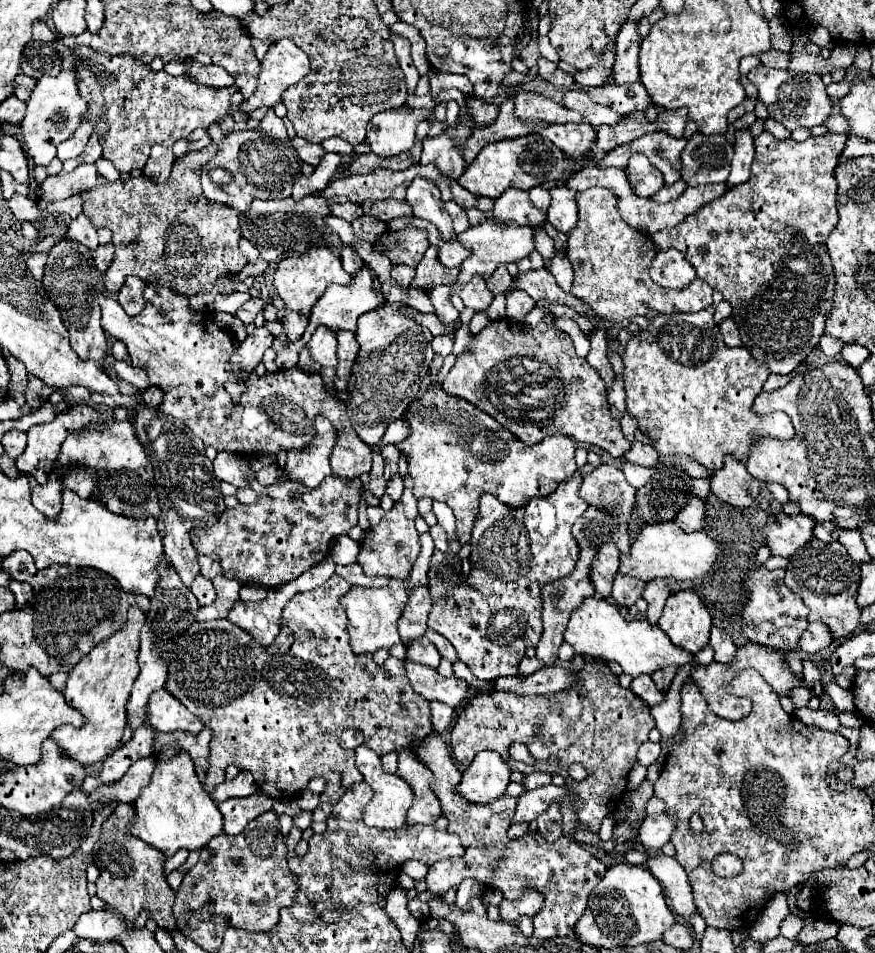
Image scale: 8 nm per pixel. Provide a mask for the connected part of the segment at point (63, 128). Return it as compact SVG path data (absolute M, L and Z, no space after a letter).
M61 71L55 77L41 77L27 101L27 113L21 121L23 143L35 165L49 165L57 155L57 145L69 139L81 123L81 115L87 111L87 103L81 99L73 71Z

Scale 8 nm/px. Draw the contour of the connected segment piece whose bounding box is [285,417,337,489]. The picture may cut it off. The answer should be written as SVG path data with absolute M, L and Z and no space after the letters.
M325 417L315 419L315 437L305 449L291 449L287 453L285 471L291 479L317 487L331 473L330 455L335 447L335 429Z

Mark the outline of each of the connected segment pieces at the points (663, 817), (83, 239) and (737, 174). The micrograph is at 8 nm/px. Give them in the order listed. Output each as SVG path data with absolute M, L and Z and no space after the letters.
M669 813L645 817L639 829L639 841L645 849L661 849L675 829L675 821Z
M83 213L77 219L71 221L71 225L67 229L67 235L75 243L81 243L81 245L85 245L89 249L95 249L99 245L97 243L97 229L91 225L91 221Z
M747 129L739 131L737 139L735 139L735 157L731 161L731 175L727 179L727 185L733 187L733 185L749 181L749 175L751 175L749 169L753 163L753 153L755 153L755 147L753 147L751 133Z

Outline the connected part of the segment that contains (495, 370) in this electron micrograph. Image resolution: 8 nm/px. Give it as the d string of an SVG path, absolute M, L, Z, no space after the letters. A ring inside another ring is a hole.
M549 307L543 309L545 317L537 327L499 319L473 335L445 377L445 391L465 397L489 413L525 445L535 445L547 435L561 433L579 443L597 445L613 457L623 457L631 443L609 411L601 375L587 359L577 357L571 337L553 325L555 317ZM575 399L585 399L579 411L575 411Z

